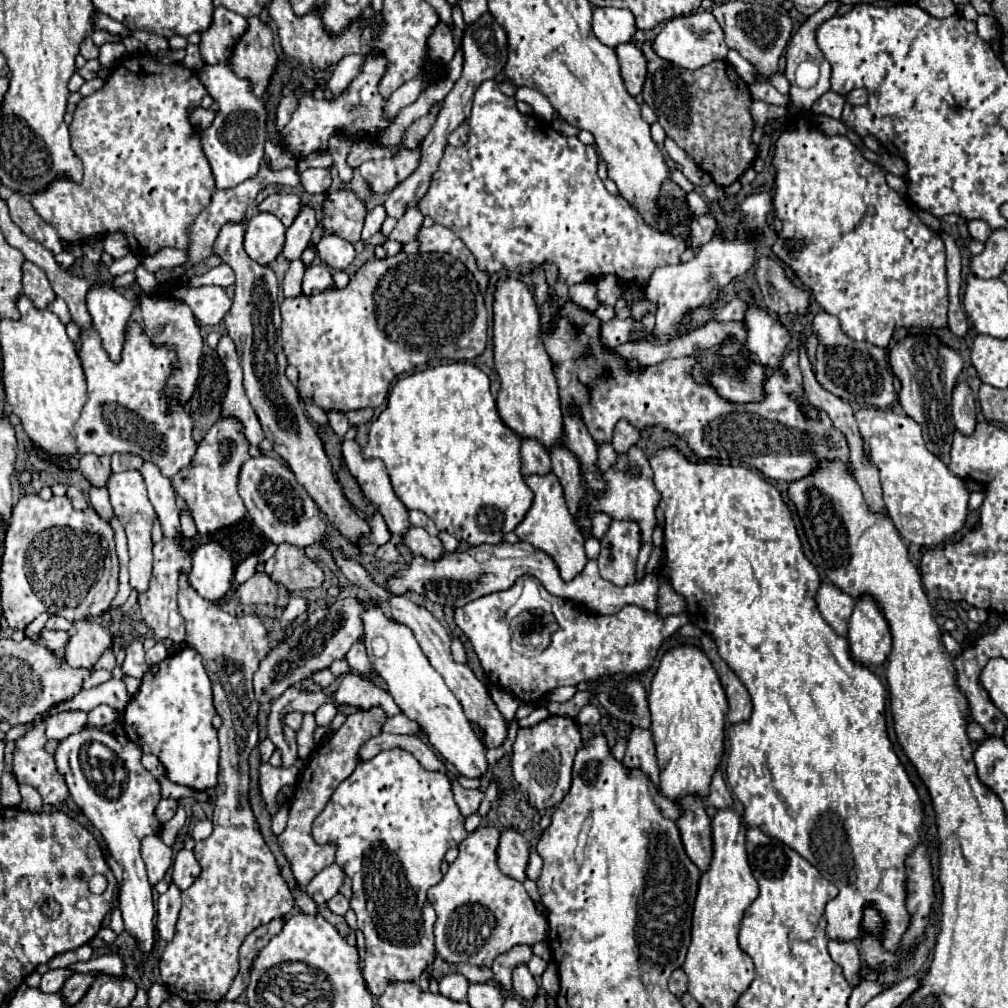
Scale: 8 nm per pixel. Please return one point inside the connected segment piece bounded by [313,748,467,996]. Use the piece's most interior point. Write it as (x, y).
(392, 821)

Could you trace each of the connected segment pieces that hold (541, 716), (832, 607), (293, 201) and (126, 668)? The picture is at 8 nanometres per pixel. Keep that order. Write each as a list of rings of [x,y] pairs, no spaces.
[[[536,708],[529,716],[519,720],[518,724],[521,728],[531,727],[547,719],[549,716],[550,713],[546,708]]]
[[[823,580],[821,586],[817,588],[815,602],[817,602],[817,608],[823,616],[823,620],[827,620],[827,624],[839,636],[847,636],[847,624],[849,624],[851,612],[855,608],[855,600],[851,596],[843,594],[839,588],[835,588],[831,582]]]
[[[273,194],[259,204],[259,210],[275,214],[283,222],[283,226],[289,228],[301,212],[301,198],[297,194]]]
[[[131,642],[127,646],[127,656],[125,656],[125,662],[123,662],[123,672],[127,676],[135,676],[135,678],[143,678],[143,674],[149,670],[149,666],[145,664],[145,654],[141,650],[141,642]]]

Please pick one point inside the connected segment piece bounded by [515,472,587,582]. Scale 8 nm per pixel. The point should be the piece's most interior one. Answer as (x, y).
(548, 527)

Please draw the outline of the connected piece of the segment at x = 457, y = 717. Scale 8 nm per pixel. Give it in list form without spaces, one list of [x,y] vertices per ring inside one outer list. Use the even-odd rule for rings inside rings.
[[[369,608],[363,614],[365,620],[365,646],[379,678],[385,680],[387,692],[393,696],[395,704],[401,712],[419,724],[421,732],[427,736],[429,744],[453,766],[453,770],[465,778],[483,778],[489,772],[489,762],[485,756],[485,746],[477,740],[469,720],[463,714],[461,702],[445,688],[445,682],[425,656],[421,656],[421,648],[417,648],[417,640],[405,624],[387,618],[381,608]]]

